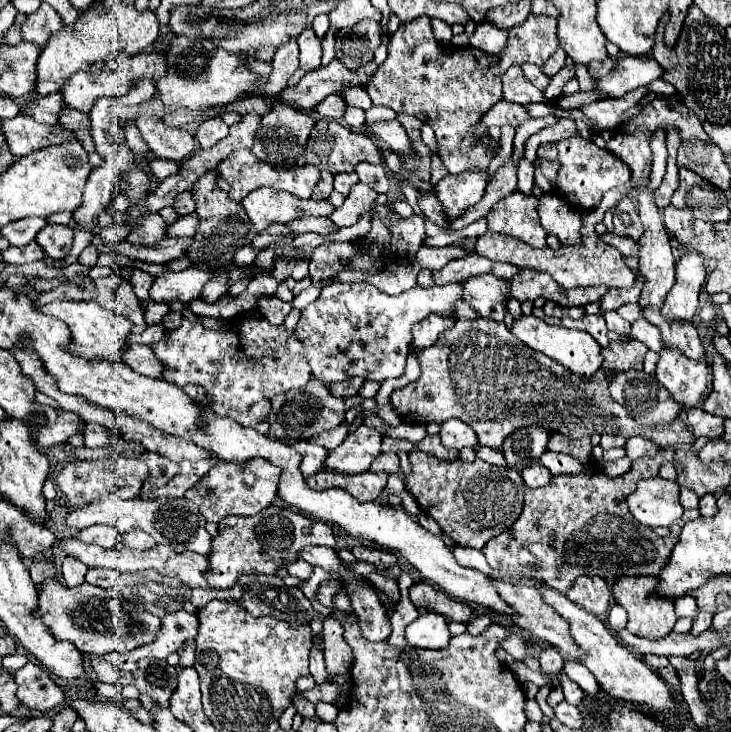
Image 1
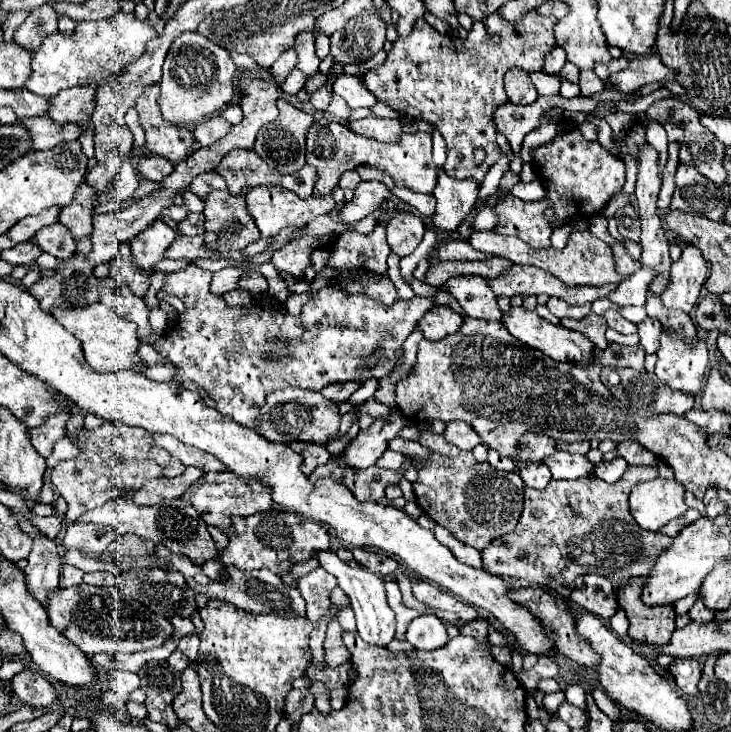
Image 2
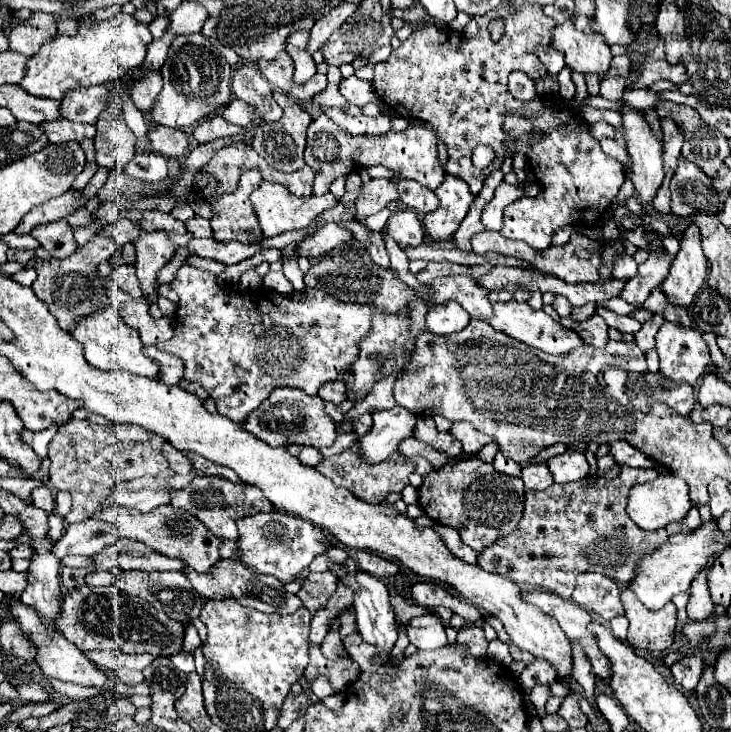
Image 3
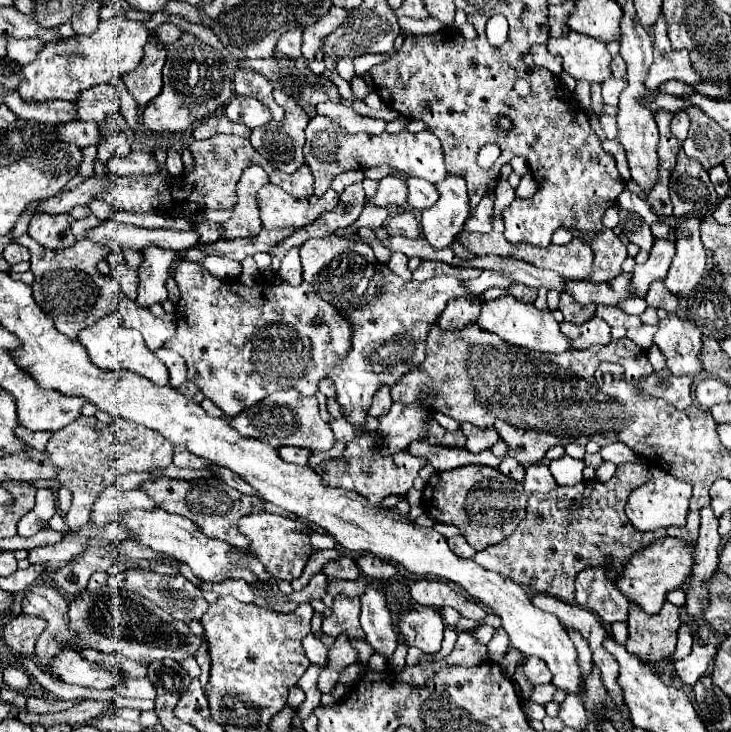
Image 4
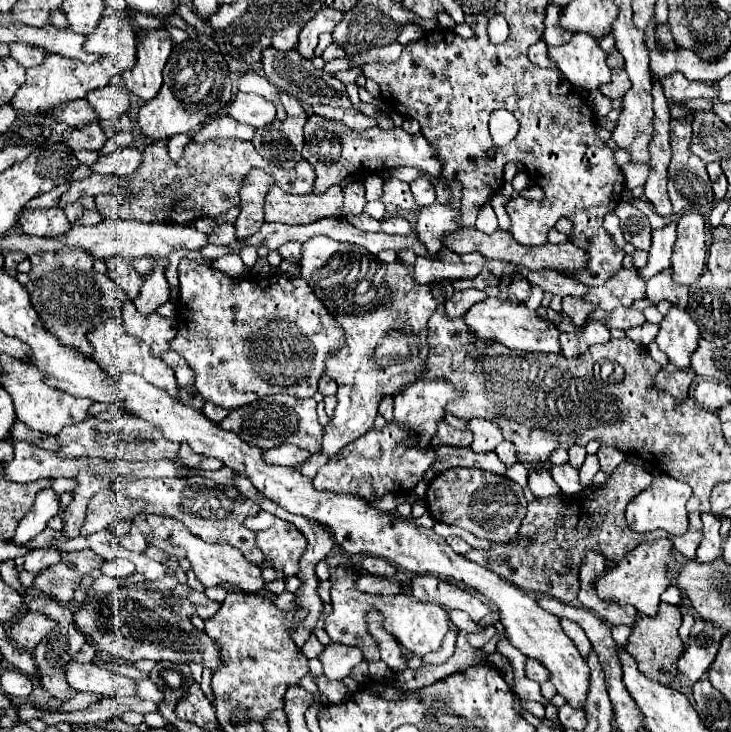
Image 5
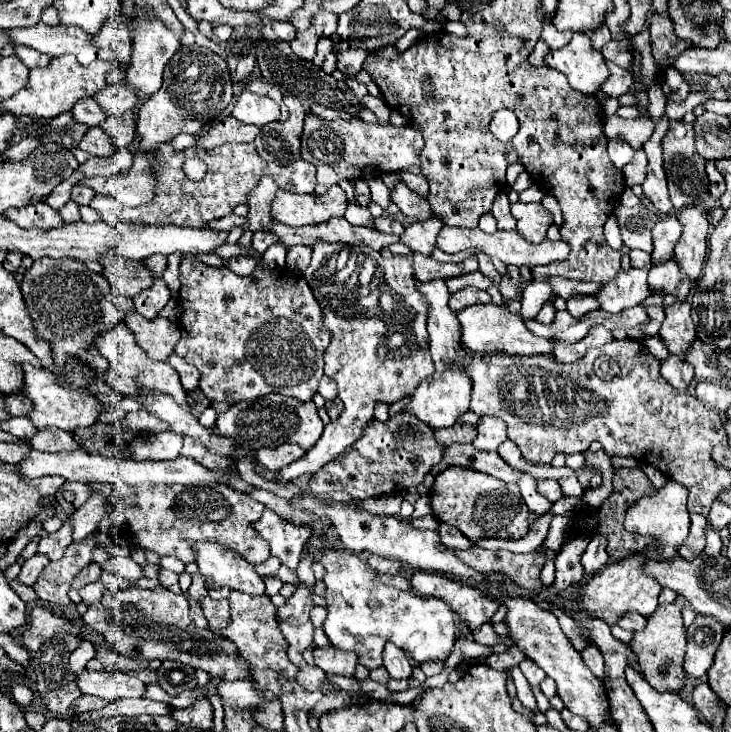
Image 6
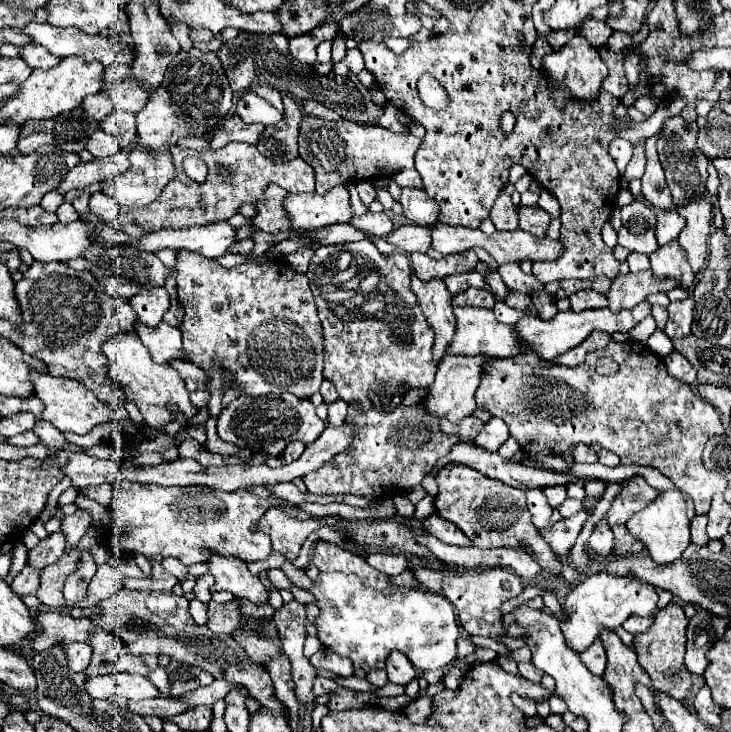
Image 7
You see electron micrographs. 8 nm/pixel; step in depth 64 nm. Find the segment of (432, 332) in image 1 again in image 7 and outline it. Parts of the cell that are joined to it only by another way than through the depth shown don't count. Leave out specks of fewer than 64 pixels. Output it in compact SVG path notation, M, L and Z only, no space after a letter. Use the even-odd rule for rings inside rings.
M468 288L452 298L452 306L476 306L476 308L492 308L496 304L494 296L488 290Z

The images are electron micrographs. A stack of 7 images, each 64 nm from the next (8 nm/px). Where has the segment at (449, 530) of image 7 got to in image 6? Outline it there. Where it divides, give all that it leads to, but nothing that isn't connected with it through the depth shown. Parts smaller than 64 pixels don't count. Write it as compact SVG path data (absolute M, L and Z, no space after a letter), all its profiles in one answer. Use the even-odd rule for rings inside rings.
M440 524L438 526L438 534L440 534L442 544L448 546L448 548L452 548L452 550L468 550L472 546L472 542L462 532L458 532L454 526Z

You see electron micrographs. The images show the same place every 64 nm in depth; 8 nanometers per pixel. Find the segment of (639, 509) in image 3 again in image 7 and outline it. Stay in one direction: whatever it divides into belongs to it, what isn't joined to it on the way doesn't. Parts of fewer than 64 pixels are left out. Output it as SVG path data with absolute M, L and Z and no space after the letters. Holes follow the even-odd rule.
M678 488L666 490L658 494L654 502L650 502L644 510L632 514L632 518L626 522L628 532L646 544L646 548L652 554L652 560L658 564L674 562L682 556L684 548L690 544L690 520L686 516L686 498Z

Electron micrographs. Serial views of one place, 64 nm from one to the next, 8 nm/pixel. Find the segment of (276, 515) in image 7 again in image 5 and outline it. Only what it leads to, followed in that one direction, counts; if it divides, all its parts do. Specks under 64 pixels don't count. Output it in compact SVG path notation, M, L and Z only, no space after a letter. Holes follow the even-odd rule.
M260 510L256 516L244 520L244 526L256 534L256 544L264 554L264 560L286 578L296 576L298 562L306 548L304 534L290 522Z

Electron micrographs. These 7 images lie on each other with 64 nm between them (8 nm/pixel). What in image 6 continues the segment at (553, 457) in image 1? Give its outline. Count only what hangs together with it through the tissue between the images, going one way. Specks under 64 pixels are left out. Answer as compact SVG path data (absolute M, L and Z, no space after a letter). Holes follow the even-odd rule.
M576 476L560 478L558 482L560 482L560 486L562 486L562 492L564 492L564 496L582 496L582 494L584 494L584 490L582 490L582 486L578 484Z

